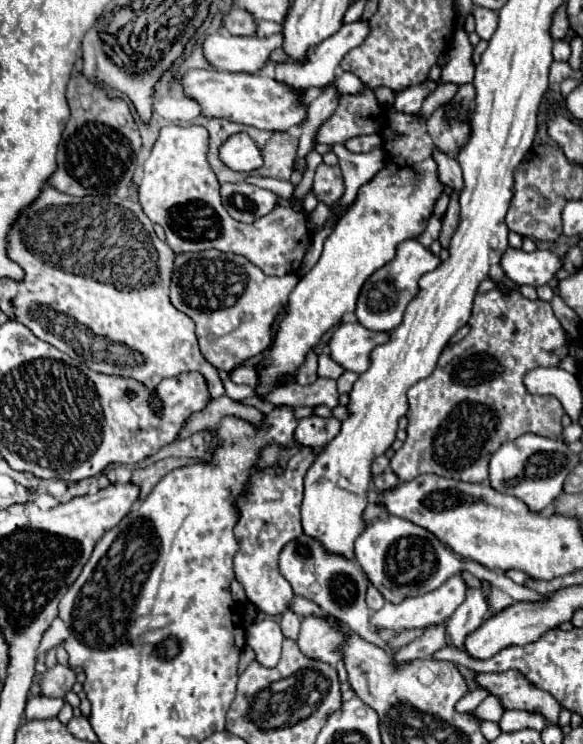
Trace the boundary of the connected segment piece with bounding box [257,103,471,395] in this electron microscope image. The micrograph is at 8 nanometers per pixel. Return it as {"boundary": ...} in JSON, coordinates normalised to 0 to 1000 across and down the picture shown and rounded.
{"boundary":[[[774,138],[750,144],[732,160],[722,160],[715,152],[684,152],[674,144],[667,147],[674,187],[657,190],[660,222],[636,243],[616,251],[609,273],[592,284],[592,289],[585,289],[578,305],[557,321],[551,348],[499,391],[492,423],[479,437],[465,472],[451,483],[455,493],[444,504],[444,531],[465,526],[482,504],[506,504],[527,472],[547,461],[551,450],[578,437],[588,421],[609,418],[623,380],[647,362],[678,348],[681,329],[695,321],[719,319],[729,310],[732,297],[743,289],[743,278],[763,254],[753,238],[746,238],[746,214],[739,211],[739,200],[760,200],[767,208],[784,208],[787,200],[801,195],[801,184],[808,184],[808,165],[760,157],[767,147],[774,147]]]}

